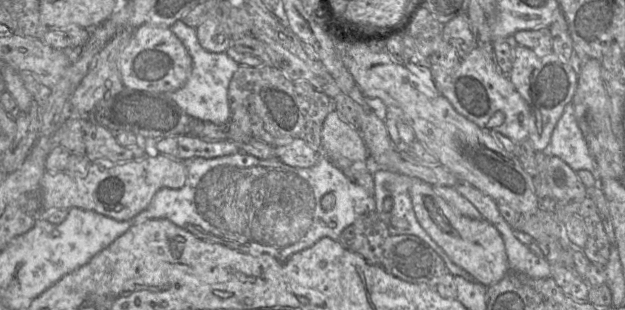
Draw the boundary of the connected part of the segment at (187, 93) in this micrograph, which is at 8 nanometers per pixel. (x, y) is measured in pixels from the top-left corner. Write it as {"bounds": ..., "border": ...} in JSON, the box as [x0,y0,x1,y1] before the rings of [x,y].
{"bounds":[169,20,240,125],"border":[[[182,20],[175,22],[170,29],[190,54],[192,71],[187,82],[180,89],[169,93],[169,97],[191,117],[216,125],[227,124],[231,116],[228,88],[240,65],[226,52],[212,53],[204,50],[198,41],[196,28],[187,26]]]}

